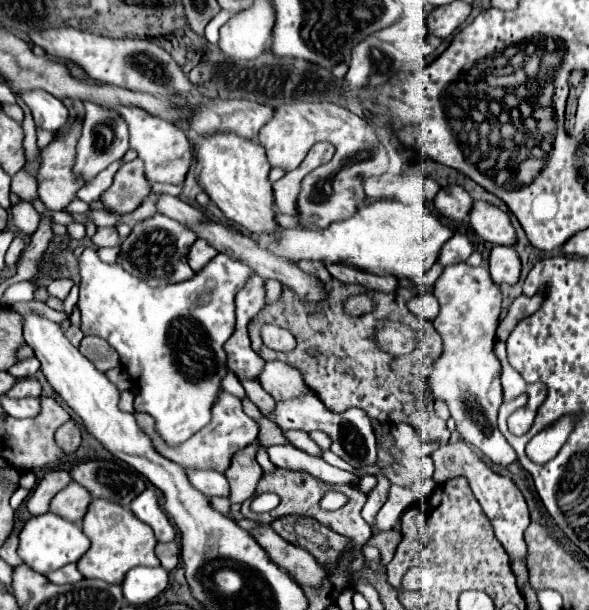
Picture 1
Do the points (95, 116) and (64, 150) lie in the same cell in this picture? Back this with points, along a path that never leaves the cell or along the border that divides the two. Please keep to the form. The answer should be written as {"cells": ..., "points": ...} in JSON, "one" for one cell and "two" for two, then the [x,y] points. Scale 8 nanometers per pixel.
{"cells":"two","points":[[81,120],[81,136],[80,139],[77,141],[75,147],[75,164],[73,165],[72,170],[75,172],[75,175],[85,183]]}

